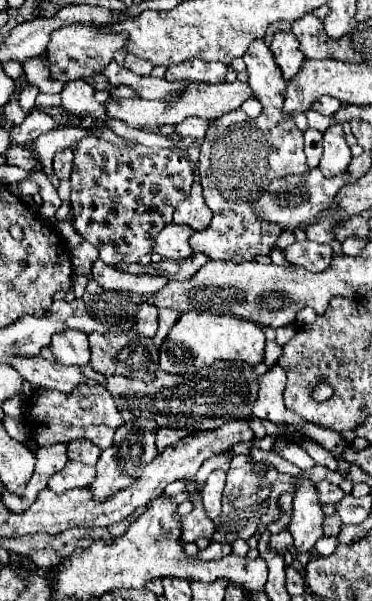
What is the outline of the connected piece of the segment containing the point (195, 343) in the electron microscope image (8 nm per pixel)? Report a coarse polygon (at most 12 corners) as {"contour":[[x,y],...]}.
{"contour":[[180,313],[160,369],[264,361],[264,331],[232,315]]}

